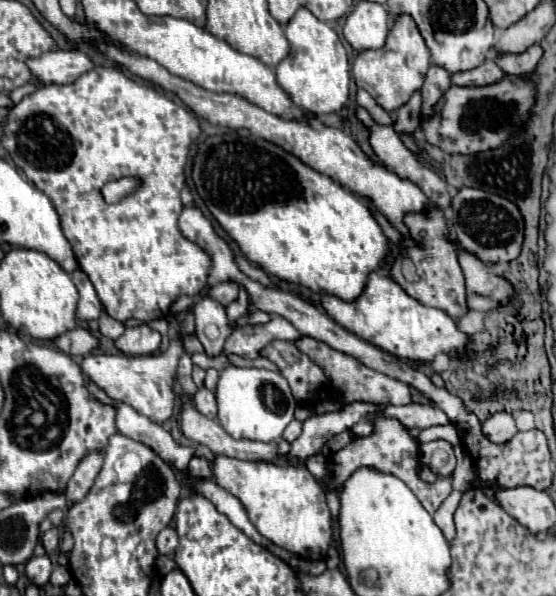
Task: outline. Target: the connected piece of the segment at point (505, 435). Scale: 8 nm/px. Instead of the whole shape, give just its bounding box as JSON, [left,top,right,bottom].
[482,412,516,444]

